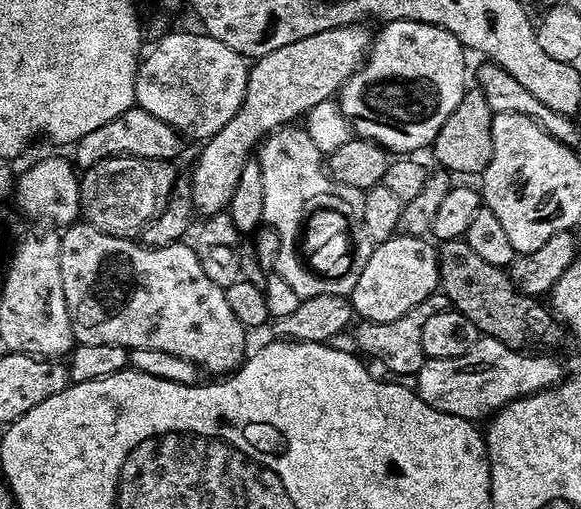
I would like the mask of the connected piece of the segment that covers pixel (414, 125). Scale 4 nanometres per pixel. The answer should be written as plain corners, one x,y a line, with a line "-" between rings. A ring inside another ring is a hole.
396,19
390,23
384,24
380,28
382,31
372,36
369,54
365,57
365,62
361,64
360,69
348,79
339,92
339,104
342,113
349,122
349,126
354,136
369,139
372,143
377,143
384,147
390,153
396,153
398,156
405,157
410,153
421,153
421,151
432,144
433,139
439,133
439,129
443,129
443,121
447,121
447,117
451,117
451,113
459,105
461,98
465,96
467,84
465,84
465,55
467,56
466,48
462,47
456,37
447,29
436,27
435,25
427,25
419,21
403,21

